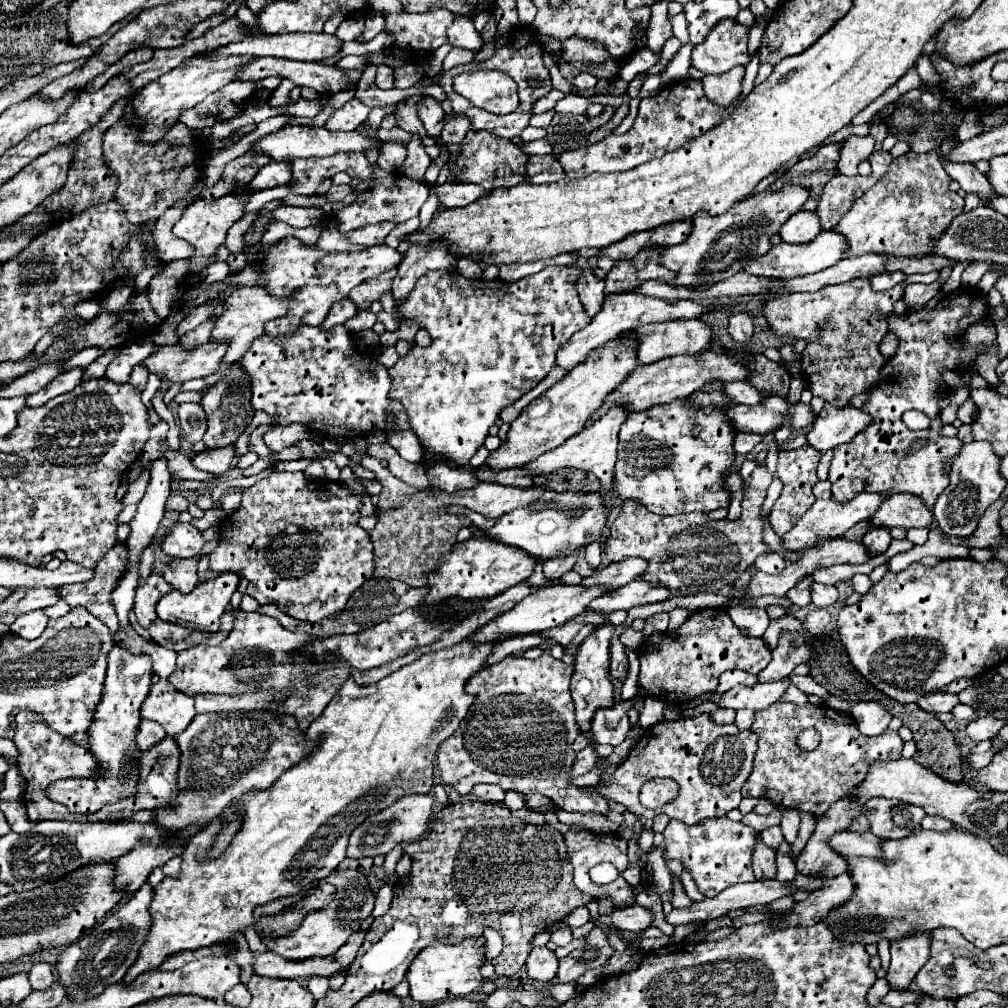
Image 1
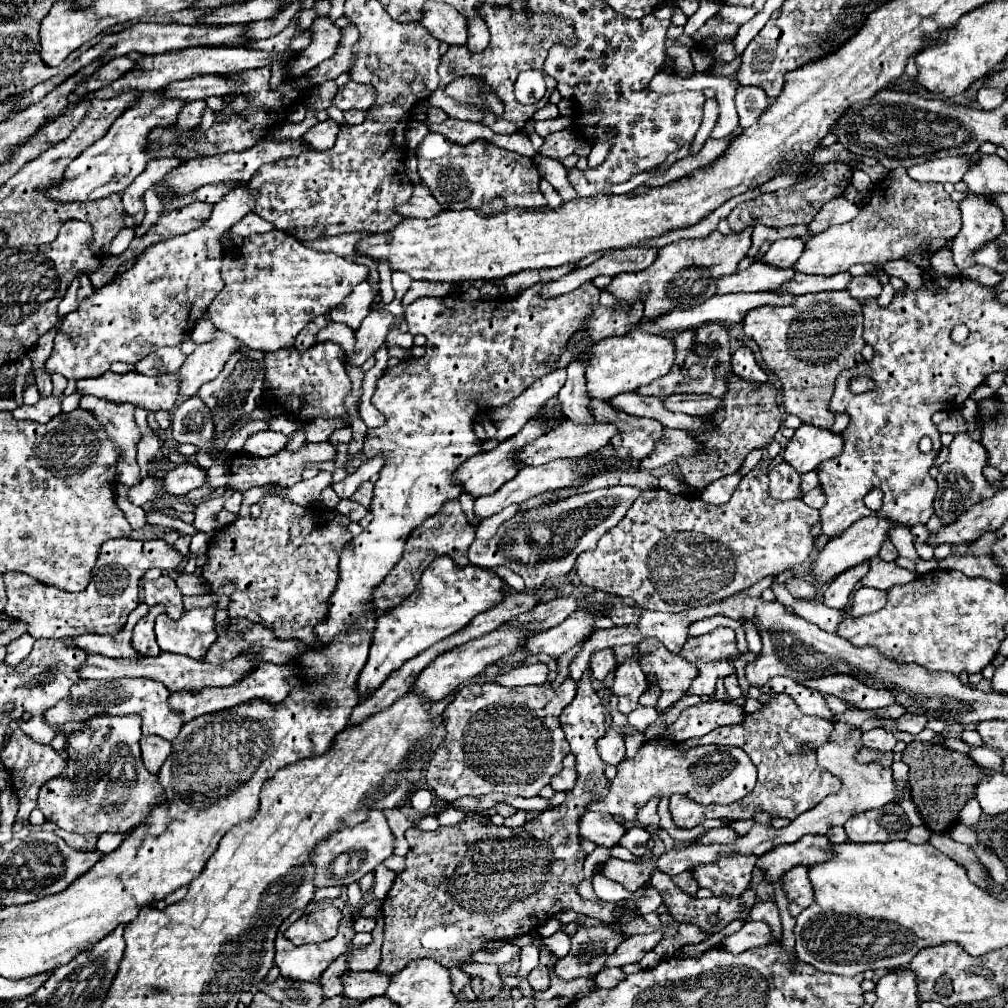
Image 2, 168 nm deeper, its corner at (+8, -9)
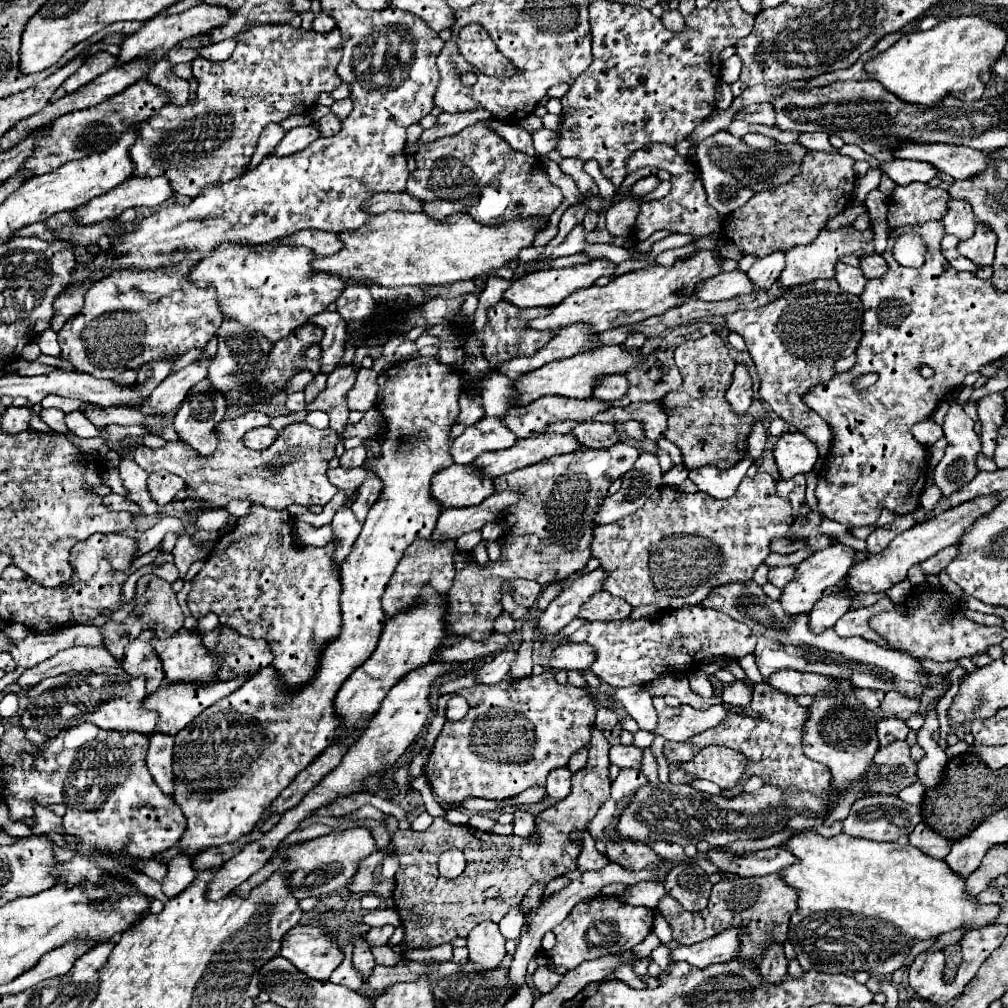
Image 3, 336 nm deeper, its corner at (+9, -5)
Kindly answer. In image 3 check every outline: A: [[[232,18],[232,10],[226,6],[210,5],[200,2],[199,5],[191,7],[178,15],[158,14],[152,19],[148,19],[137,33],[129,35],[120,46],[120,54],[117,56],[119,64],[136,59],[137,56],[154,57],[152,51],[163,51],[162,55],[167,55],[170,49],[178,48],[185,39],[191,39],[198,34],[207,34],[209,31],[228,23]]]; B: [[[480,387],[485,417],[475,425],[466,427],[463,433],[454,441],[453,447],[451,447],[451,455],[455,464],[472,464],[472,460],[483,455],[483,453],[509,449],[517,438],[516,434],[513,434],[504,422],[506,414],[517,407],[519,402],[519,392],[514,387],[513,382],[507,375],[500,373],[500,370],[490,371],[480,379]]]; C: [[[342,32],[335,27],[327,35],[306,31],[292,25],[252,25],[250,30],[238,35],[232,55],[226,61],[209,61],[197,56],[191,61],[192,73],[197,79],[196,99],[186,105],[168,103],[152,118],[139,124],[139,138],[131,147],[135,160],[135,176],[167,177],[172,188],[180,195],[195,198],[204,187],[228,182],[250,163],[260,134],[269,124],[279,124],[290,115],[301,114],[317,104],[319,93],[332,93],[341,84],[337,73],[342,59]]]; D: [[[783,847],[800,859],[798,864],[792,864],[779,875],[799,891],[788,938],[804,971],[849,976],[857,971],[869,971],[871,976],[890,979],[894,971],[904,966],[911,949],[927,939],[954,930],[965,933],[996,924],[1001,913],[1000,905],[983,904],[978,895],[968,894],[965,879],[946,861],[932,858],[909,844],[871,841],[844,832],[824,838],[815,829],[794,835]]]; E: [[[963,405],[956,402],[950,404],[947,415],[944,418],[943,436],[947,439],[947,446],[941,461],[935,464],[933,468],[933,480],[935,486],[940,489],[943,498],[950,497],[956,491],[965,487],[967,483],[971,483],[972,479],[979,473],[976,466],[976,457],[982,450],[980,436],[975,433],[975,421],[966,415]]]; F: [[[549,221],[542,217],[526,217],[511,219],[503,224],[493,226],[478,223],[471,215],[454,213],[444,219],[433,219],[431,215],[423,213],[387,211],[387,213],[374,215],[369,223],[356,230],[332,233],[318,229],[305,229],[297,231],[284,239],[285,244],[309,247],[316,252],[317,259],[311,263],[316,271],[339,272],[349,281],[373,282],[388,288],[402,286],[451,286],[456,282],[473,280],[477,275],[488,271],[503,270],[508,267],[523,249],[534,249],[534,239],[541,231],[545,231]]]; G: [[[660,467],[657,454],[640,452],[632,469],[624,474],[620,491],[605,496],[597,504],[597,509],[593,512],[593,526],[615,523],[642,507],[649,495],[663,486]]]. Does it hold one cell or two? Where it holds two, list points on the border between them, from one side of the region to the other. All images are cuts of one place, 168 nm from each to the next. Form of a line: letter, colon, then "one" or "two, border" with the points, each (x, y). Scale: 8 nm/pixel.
A: one
B: one
C: one
D: one
E: one
F: two, border (341, 233), (339, 236), (343, 241), (343, 245), (335, 253), (317, 258)
G: one

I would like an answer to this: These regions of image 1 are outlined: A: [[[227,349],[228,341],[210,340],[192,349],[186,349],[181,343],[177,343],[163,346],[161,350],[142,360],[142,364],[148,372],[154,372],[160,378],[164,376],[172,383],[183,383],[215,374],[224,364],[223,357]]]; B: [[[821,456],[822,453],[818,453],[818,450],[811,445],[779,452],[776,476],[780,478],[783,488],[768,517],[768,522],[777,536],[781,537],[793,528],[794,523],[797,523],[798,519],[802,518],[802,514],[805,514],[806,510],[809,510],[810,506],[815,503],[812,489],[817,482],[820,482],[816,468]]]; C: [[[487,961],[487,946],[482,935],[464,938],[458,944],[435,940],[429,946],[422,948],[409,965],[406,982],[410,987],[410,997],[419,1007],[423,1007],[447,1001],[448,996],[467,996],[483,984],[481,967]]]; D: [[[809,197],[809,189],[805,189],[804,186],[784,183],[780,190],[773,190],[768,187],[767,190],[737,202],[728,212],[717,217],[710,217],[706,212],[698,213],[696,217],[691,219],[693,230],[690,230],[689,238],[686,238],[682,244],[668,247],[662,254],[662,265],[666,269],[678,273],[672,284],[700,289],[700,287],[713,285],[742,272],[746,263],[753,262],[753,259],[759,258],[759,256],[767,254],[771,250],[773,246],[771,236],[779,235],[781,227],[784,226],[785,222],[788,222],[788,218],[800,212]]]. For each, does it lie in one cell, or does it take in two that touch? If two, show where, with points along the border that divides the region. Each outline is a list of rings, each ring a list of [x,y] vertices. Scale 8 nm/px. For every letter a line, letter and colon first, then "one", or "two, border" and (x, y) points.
A: one
B: one
C: one
D: one

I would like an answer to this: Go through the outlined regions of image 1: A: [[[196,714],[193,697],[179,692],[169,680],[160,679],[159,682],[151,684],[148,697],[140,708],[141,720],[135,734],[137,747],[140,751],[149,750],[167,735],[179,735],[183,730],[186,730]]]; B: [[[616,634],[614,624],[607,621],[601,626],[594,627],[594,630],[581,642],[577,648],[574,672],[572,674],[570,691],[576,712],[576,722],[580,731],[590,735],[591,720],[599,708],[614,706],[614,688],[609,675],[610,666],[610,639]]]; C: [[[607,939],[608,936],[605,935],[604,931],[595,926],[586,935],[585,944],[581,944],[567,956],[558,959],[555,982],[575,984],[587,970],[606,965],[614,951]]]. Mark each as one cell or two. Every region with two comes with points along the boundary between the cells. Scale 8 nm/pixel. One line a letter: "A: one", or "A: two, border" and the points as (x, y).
A: two, border (141, 719), (145, 718), (156, 721), (167, 734)
B: one
C: one

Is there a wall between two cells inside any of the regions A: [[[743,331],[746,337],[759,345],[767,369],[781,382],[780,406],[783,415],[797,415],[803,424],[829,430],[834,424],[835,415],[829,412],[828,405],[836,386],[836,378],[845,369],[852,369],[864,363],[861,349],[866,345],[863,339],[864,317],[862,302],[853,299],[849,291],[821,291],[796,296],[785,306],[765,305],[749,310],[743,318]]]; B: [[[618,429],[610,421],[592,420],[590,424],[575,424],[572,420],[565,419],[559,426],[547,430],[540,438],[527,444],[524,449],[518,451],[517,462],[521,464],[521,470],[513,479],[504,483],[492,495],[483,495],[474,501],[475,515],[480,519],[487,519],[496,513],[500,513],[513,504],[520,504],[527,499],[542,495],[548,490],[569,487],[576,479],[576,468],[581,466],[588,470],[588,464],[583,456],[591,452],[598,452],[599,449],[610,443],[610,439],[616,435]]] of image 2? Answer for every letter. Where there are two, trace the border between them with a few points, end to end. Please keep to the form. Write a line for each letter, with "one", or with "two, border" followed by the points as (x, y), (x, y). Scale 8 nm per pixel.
A: one
B: two, border (582, 457), (556, 458), (542, 464), (522, 466)

